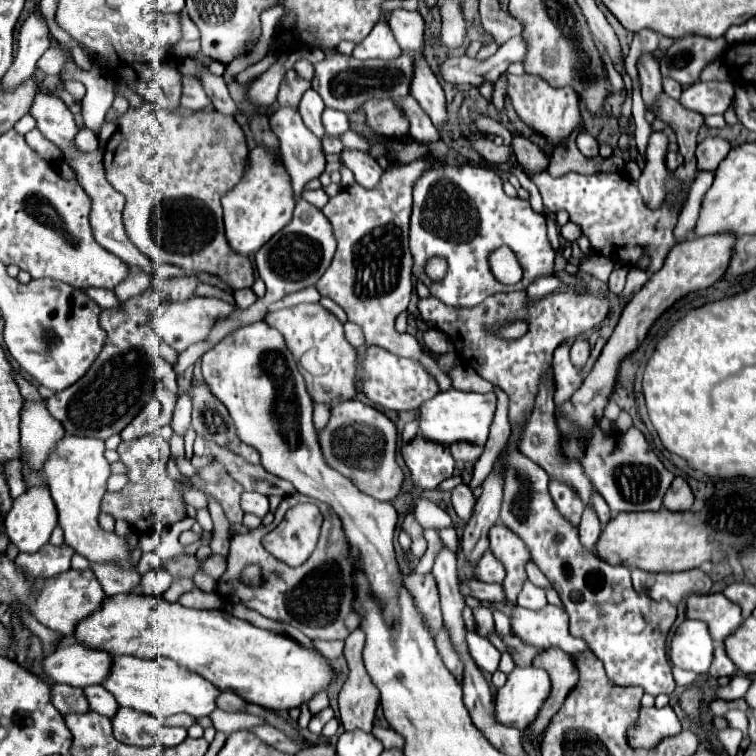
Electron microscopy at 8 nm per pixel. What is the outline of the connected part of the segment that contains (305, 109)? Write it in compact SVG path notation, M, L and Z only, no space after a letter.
M305 91L301 103L299 103L299 113L303 117L303 123L309 127L309 131L313 135L317 135L319 139L325 137L325 127L323 127L323 121L321 121L321 113L323 113L325 105L323 105L323 99L313 91Z

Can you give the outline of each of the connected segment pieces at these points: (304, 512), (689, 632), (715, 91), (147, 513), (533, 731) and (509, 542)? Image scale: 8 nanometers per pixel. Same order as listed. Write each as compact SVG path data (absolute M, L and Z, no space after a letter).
M303 503L287 511L285 519L263 537L263 547L283 563L297 567L305 563L319 541L323 515L313 503Z
M685 619L675 631L669 659L681 669L705 675L713 661L713 639L707 623Z
M709 81L709 83L695 83L683 89L679 103L685 109L697 111L701 115L713 115L713 113L725 113L731 99L735 95L733 83L723 81Z
M145 435L131 443L121 443L117 449L129 449L129 483L119 493L107 493L101 501L101 511L111 513L115 519L127 521L137 527L143 519L153 517L161 527L169 527L181 521L187 513L181 501L179 485L167 477L169 445L159 435Z
M557 647L541 651L539 655L535 655L533 663L537 667L543 667L549 673L551 695L549 695L547 703L543 705L543 711L537 715L535 723L531 723L531 727L525 731L529 739L533 739L535 735L545 731L545 727L549 725L553 715L561 709L563 699L567 699L567 695L573 691L575 683L579 681L579 671L575 671L575 663L573 663L571 655L567 651L565 653L559 651Z
M495 525L489 531L489 551L493 551L493 555L505 565L507 569L507 577L503 583L505 589L505 597L509 603L517 603L517 595L523 589L523 583L527 581L527 573L525 573L525 565L531 563L531 551L527 551L523 539L519 539L519 535L515 535L511 529L507 529L505 525Z

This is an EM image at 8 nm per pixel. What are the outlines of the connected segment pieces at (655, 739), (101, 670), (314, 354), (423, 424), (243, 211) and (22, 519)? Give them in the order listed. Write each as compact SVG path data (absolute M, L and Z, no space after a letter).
M669 705L663 709L641 709L637 725L639 727L629 733L637 747L655 747L661 739L677 735L681 731L681 723Z
M83 643L61 645L57 651L43 659L43 669L55 683L67 683L71 687L99 685L111 671L113 655L83 647Z
M303 303L267 313L263 321L285 337L313 401L327 401L333 407L345 399L353 399L357 391L357 355L343 335L343 323L333 313L329 313L321 303Z
M457 389L441 391L435 397L421 403L415 413L415 421L419 425L419 437L441 445L451 445L459 441L485 445L489 437L489 425L493 421L495 405L497 405L495 393L481 395L481 393L463 393Z
M255 147L251 153L251 167L243 175L243 179L237 183L229 195L221 199L223 205L223 219L225 219L225 237L229 247L239 255L253 255L257 253L277 231L281 231L291 215L293 215L293 193L291 193L291 181L283 167L277 167L271 159L273 155L267 155L267 149Z
M31 487L13 501L5 517L5 527L11 543L21 553L35 553L47 541L57 525L57 509L47 487Z

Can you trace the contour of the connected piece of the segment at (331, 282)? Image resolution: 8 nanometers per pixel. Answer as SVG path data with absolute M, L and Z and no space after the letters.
M417 159L405 167L387 169L379 187L363 189L361 185L351 185L329 199L329 203L323 207L323 213L333 225L337 251L329 269L315 287L323 297L339 303L345 309L349 321L363 329L367 345L377 345L395 355L421 361L421 365L431 371L443 389L443 383L451 383L451 377L441 373L431 357L423 355L423 347L413 335L397 333L393 327L395 317L407 309L413 287L413 259L409 251L411 187L413 181L423 173L425 165L425 161Z

